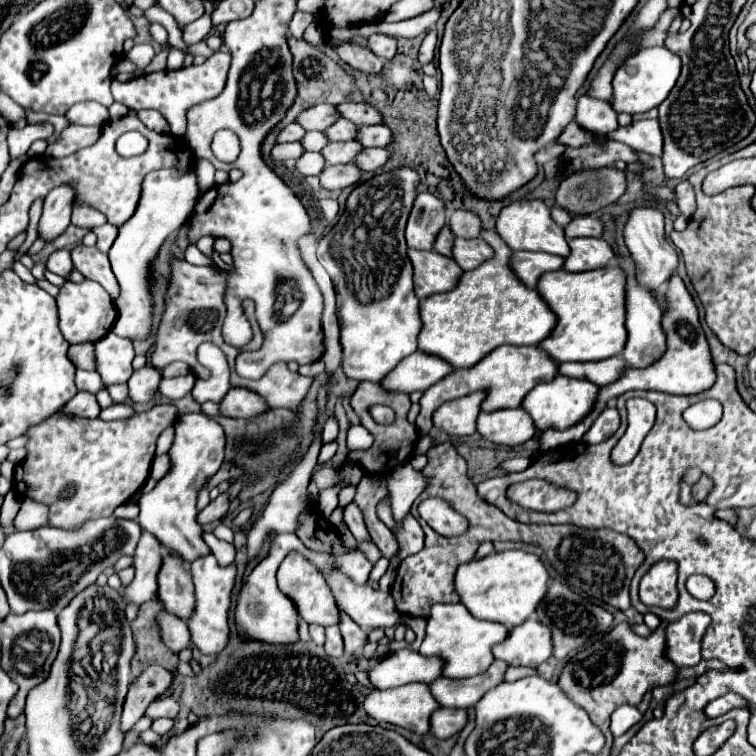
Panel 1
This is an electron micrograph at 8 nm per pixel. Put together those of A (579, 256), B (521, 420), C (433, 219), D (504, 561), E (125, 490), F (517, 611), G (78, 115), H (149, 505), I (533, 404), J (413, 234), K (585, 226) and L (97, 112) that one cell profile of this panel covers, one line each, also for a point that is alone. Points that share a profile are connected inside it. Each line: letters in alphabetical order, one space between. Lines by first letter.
A
B
C J
D F
E
G L
H
I
K

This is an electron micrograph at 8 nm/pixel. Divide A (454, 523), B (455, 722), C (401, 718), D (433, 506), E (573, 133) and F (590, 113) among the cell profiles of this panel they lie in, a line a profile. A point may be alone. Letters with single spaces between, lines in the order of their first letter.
A D
B
C
E
F

